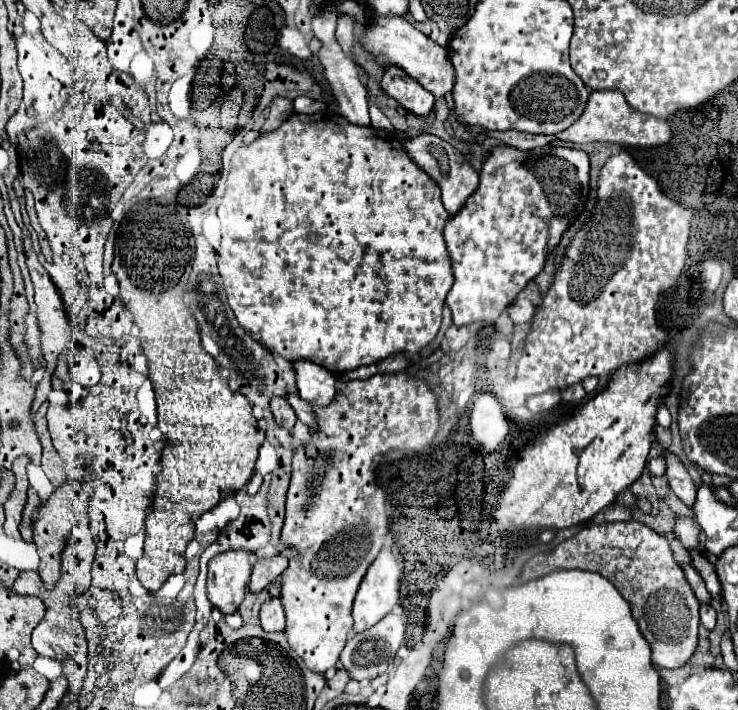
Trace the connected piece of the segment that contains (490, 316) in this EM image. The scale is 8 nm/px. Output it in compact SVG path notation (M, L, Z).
M496 147L484 161L478 191L466 201L456 217L446 223L446 245L452 259L454 285L446 297L454 325L470 325L474 321L494 323L500 313L518 297L546 263L548 253L556 249L570 219L582 211L584 193L588 191L588 155L568 147L538 147L520 151L516 147Z

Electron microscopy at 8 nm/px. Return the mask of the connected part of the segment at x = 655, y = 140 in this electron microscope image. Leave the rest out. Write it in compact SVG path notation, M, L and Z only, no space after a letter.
M592 91L586 111L580 115L578 123L574 127L568 127L566 131L558 133L556 139L568 141L568 143L592 143L592 141L608 141L622 147L654 147L664 145L670 141L670 125L658 117L644 115L630 107L620 91Z

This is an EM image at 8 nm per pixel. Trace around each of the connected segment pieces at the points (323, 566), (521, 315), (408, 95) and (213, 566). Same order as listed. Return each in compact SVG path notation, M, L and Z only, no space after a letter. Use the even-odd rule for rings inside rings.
M406 371L374 375L366 381L346 381L336 391L334 403L328 407L312 405L312 411L318 419L316 431L308 443L294 449L292 457L292 479L286 495L286 517L280 541L296 549L296 555L290 557L288 569L280 575L280 601L286 613L284 633L290 647L310 671L326 673L336 667L348 633L352 631L350 607L358 583L362 581L362 575L366 575L366 567L378 557L388 533L388 517L384 511L386 499L376 497L376 493L364 493L366 487L376 487L372 469L374 459L392 449L414 455L424 453L434 443L440 429L440 415L438 397L428 389L428 383Z
M516 299L516 301L508 307L510 319L512 319L514 323L530 323L532 317L534 317L534 311L536 311L536 307L534 307L528 299Z
M390 67L384 71L382 91L418 117L428 117L434 107L434 95L420 87L418 81L410 79L410 75L406 75L400 67Z
M226 551L214 557L208 565L208 599L224 615L236 613L242 603L248 581L250 581L252 561L246 551Z

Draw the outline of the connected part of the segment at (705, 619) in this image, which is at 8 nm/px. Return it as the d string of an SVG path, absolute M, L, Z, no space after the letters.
M702 605L702 607L700 607L700 619L702 619L702 625L704 625L708 631L712 631L714 625L716 625L716 611L714 611L712 607Z

